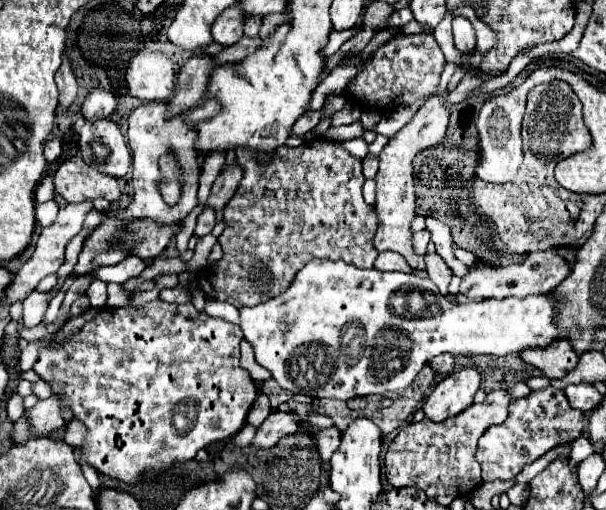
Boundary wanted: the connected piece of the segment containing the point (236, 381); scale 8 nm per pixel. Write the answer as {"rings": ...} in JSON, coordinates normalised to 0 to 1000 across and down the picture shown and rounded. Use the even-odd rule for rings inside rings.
{"rings":[[[264,584],[228,600],[228,604],[172,604],[168,612],[158,616],[158,624],[152,631],[145,631],[129,655],[122,655],[109,675],[102,675],[99,682],[86,686],[83,675],[76,675],[66,686],[66,698],[56,714],[56,725],[66,733],[69,745],[86,753],[86,769],[99,769],[106,773],[106,788],[116,792],[116,800],[122,804],[122,816],[132,820],[142,835],[145,835],[145,855],[142,867],[135,871],[139,878],[139,898],[168,929],[178,929],[182,937],[195,937],[205,941],[211,949],[238,941],[238,937],[251,937],[257,933],[264,922],[284,914],[287,906],[304,906],[323,894],[323,886],[337,875],[343,875],[347,867],[356,863],[373,863],[383,859],[386,851],[393,851],[399,843],[399,835],[406,831],[406,816],[413,796],[419,792],[422,776],[426,776],[426,761],[419,753],[419,745],[413,741],[409,725],[403,725],[396,718],[396,667],[399,667],[399,651],[389,635],[373,631],[366,624],[350,624],[340,612],[327,612],[323,600],[317,592],[307,596],[281,596],[271,592]]]}

